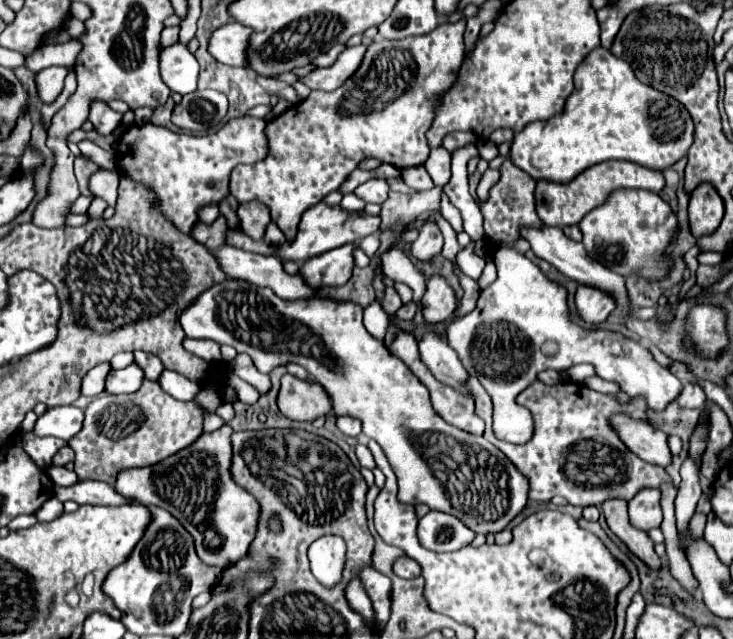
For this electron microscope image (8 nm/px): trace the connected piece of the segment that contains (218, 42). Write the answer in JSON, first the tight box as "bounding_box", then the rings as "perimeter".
{"bounding_box":[208,21,252,67],"perimeter":[[[230,21],[210,33],[208,51],[220,63],[244,67],[244,47],[248,47],[250,33],[252,33],[250,27]]]}

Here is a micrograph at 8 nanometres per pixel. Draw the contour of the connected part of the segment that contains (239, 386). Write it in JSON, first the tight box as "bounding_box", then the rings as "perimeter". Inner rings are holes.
{"bounding_box":[230,377,260,403],"perimeter":[[[230,377],[230,381],[232,381],[232,385],[234,385],[234,389],[238,391],[238,399],[242,401],[242,403],[256,403],[256,399],[260,397],[260,393],[250,385],[250,383],[246,383],[246,381],[242,381],[240,377]]]}

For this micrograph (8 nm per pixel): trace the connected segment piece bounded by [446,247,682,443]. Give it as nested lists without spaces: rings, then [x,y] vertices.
[[[500,247],[494,251],[494,263],[498,267],[498,279],[480,293],[480,301],[476,303],[476,309],[472,313],[450,323],[446,337],[448,345],[458,353],[468,373],[476,375],[484,385],[484,389],[490,393],[494,401],[494,433],[498,439],[510,443],[526,443],[532,437],[532,415],[528,409],[520,407],[514,399],[544,369],[562,371],[578,363],[590,363],[596,367],[596,373],[602,379],[620,383],[622,391],[628,393],[630,397],[644,395],[648,407],[654,411],[662,411],[668,403],[676,399],[676,395],[682,389],[680,379],[670,369],[662,367],[646,347],[624,337],[622,333],[612,333],[606,329],[584,329],[570,323],[566,289],[552,283],[530,259],[526,259],[512,247]]]

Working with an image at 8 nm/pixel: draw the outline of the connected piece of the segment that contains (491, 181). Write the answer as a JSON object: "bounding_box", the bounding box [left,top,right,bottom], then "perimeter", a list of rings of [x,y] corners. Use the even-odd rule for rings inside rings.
{"bounding_box":[476,169,500,205],"perimeter":[[[488,169],[488,171],[482,175],[482,179],[480,179],[480,183],[478,183],[478,189],[476,189],[476,201],[478,201],[480,205],[488,199],[490,189],[498,183],[498,179],[500,179],[500,173],[494,171],[494,169]]]}

